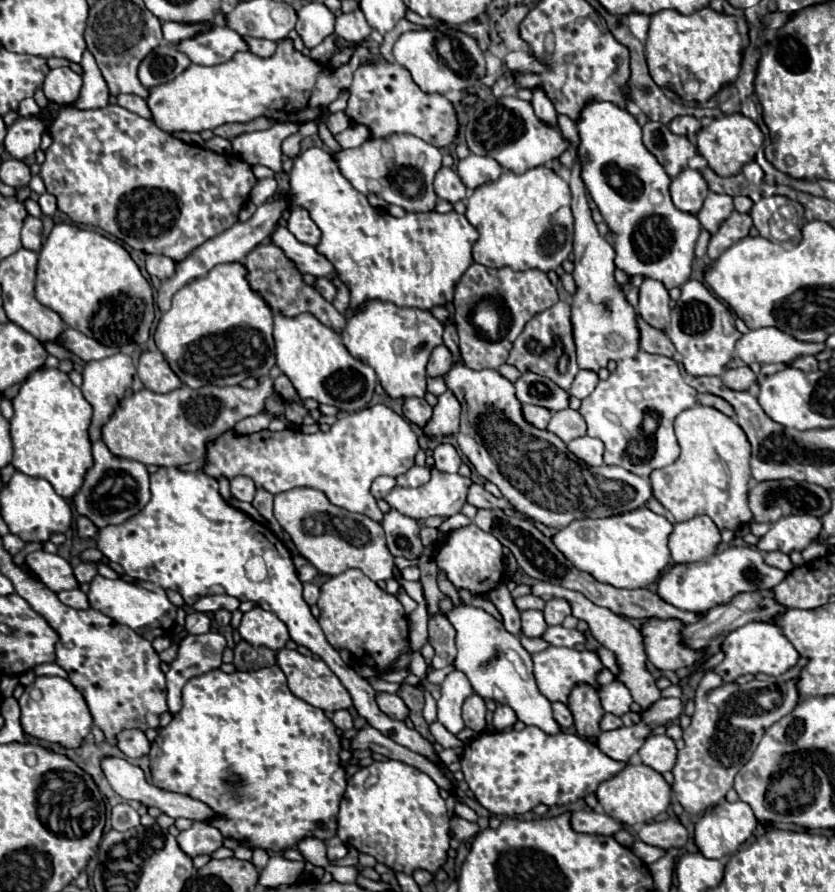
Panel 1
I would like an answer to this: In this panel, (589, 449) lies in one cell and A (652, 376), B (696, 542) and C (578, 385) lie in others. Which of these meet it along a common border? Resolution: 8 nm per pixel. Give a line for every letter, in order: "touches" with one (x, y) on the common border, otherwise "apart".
A: touches (601, 441)
B: apart
C: apart

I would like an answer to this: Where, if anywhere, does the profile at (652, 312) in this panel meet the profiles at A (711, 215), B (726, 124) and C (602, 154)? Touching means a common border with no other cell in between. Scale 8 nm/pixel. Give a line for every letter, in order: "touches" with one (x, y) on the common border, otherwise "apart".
A: apart
B: apart
C: touches (658, 281)

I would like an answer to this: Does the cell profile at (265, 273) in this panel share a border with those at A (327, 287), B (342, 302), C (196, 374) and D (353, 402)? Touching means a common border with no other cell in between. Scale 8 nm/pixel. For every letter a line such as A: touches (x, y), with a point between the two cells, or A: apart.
A: touches (321, 294)
B: touches (337, 309)
C: touches (256, 291)
D: touches (313, 315)

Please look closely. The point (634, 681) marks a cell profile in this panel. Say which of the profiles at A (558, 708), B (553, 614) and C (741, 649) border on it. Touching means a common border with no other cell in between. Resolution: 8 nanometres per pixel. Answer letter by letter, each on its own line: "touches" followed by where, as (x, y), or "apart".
A: apart
B: touches (565, 599)
C: apart

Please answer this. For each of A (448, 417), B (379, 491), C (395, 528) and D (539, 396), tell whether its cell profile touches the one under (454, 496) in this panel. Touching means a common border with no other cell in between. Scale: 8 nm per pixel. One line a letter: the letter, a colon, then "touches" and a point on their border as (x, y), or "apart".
A: apart
B: touches (389, 491)
C: touches (405, 515)
D: apart

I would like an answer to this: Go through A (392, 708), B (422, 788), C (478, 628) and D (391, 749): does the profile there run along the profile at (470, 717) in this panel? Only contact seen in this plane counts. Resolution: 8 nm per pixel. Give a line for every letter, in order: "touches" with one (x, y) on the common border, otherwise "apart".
A: apart
B: apart
C: touches (479, 695)
D: apart

